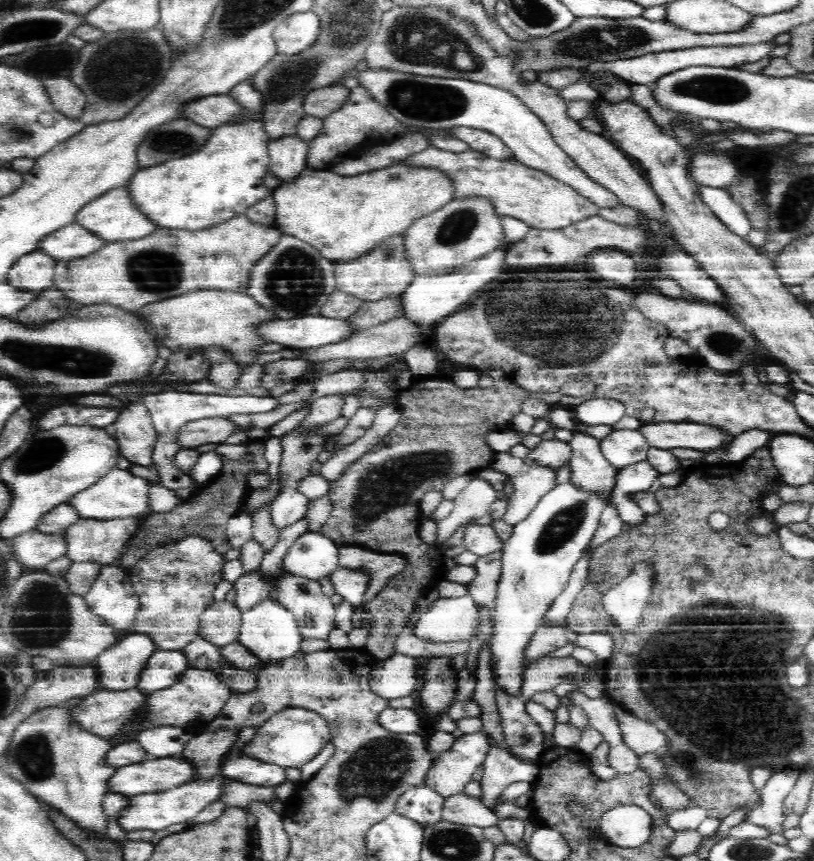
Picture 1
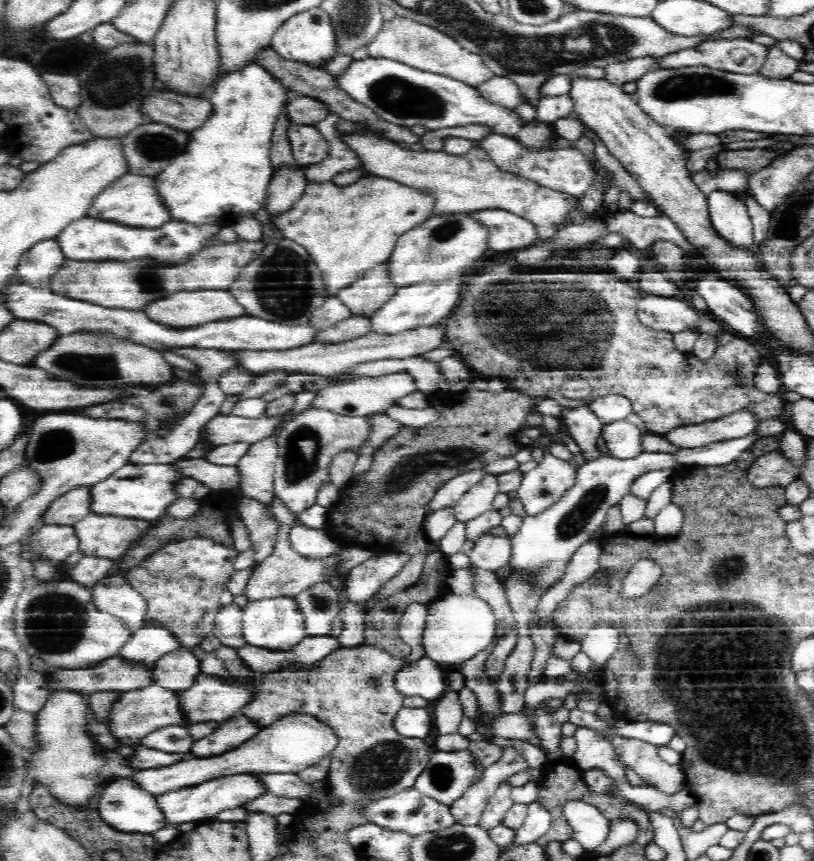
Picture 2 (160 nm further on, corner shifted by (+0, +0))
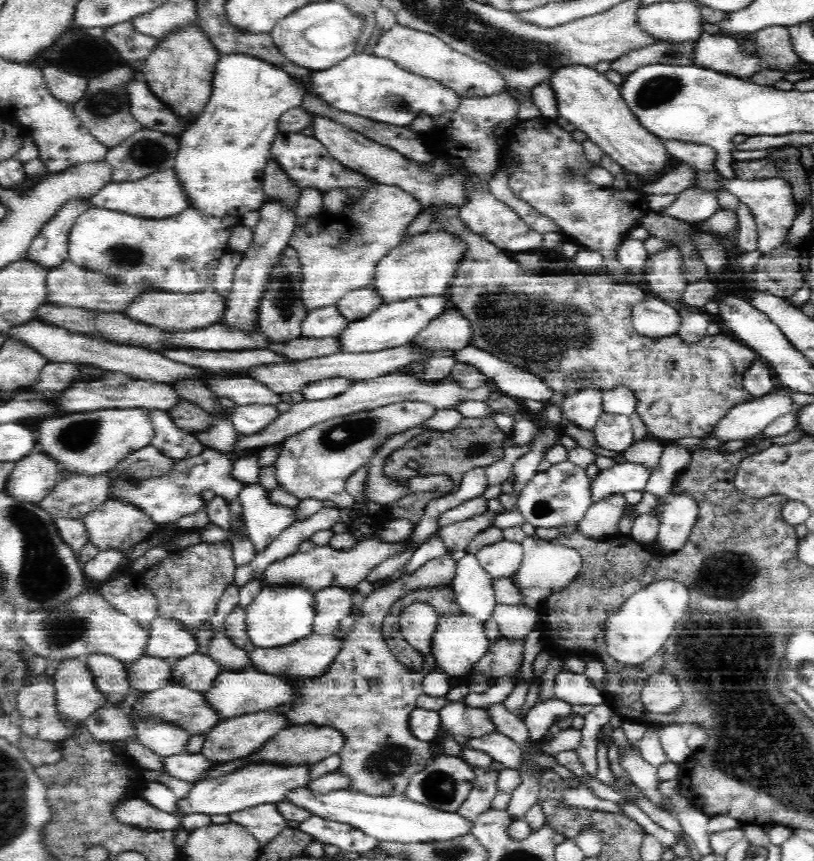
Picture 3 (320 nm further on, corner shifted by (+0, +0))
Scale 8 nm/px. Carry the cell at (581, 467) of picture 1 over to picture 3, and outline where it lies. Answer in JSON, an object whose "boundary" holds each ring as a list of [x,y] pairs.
{"boundary":[[[587,389],[559,398],[564,423],[574,423],[581,429],[593,431],[603,413],[603,392]]]}

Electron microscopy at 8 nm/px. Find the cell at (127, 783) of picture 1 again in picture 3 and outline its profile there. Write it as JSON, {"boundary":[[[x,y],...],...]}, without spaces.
{"boundary":[[[292,724],[286,728],[279,729],[268,741],[264,741],[258,749],[252,751],[247,756],[236,757],[235,760],[216,761],[211,767],[208,767],[200,777],[199,780],[216,779],[222,775],[228,775],[244,766],[250,764],[258,764],[268,762],[270,764],[277,764],[277,766],[300,766],[308,763],[314,764],[338,754],[342,750],[342,746],[346,742],[343,734],[335,728],[314,724]]]}

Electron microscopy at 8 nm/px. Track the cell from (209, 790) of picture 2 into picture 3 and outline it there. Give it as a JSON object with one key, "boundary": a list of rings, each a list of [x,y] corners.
{"boundary":[[[262,762],[244,766],[228,775],[219,776],[216,779],[206,779],[194,782],[185,799],[178,799],[179,810],[186,814],[227,814],[244,812],[245,810],[259,809],[263,804],[276,804],[286,801],[287,793],[292,788],[307,786],[310,782],[310,764],[300,766],[277,766]]]}

